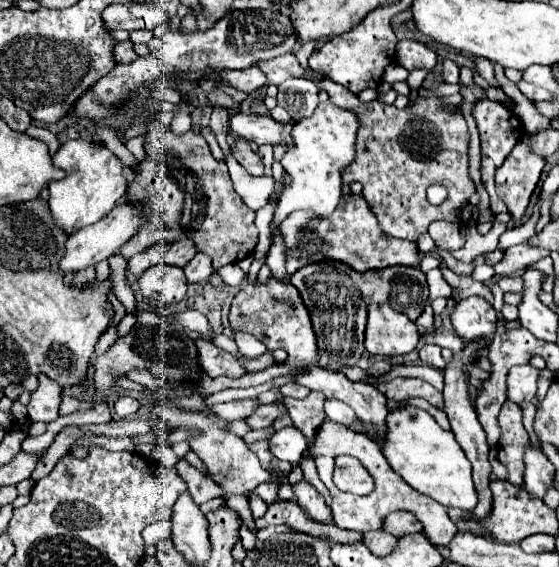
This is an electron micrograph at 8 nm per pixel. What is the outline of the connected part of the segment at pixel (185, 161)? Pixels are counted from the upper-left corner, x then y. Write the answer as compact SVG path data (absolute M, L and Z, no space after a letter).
M159 116L145 122L145 160L129 184L129 200L149 202L153 214L139 228L139 232L121 248L125 258L143 252L159 240L175 240L189 236L195 240L197 250L213 258L213 268L247 258L257 244L255 212L249 210L239 194L233 190L225 162L219 162L205 138L193 130L177 136L167 126L159 124Z

